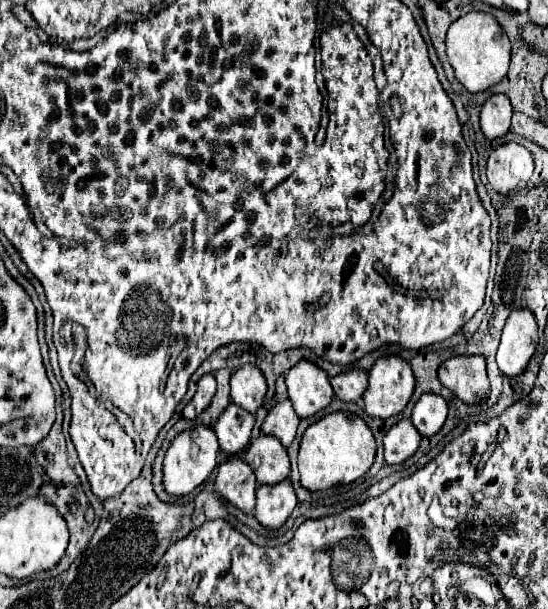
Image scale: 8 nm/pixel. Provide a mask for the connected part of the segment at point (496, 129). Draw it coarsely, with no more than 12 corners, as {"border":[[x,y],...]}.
{"border":[[505,94],[481,106],[481,130],[487,138],[509,132],[513,108]]}

